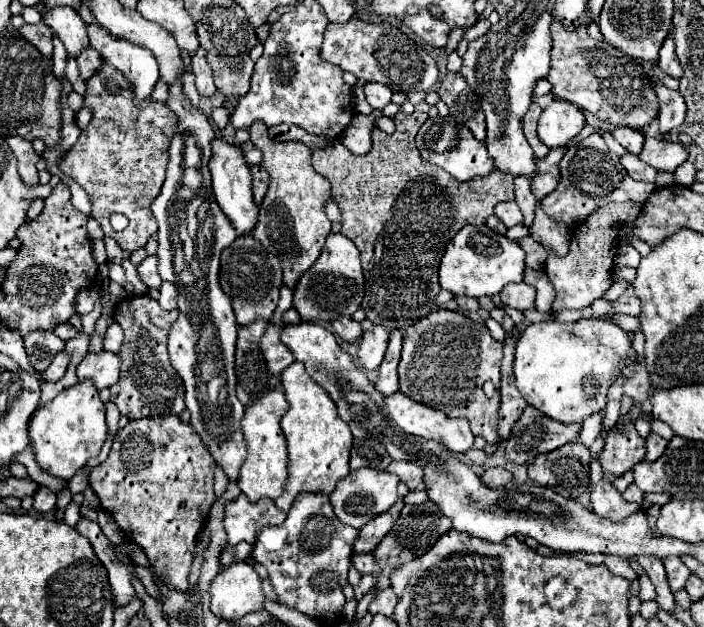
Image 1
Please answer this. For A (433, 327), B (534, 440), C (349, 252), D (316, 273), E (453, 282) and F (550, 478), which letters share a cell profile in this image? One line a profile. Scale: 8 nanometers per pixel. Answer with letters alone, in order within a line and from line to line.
A
B
C D
E
F

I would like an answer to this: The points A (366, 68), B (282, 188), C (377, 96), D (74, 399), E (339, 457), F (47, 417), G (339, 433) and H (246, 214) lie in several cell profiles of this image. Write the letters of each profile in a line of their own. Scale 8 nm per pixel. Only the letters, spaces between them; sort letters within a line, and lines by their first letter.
A
B
C
D F
E G
H

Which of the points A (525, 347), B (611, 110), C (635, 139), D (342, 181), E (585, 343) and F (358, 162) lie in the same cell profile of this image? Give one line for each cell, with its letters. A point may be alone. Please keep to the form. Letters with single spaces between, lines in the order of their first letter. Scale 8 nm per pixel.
A E
B
C
D F

